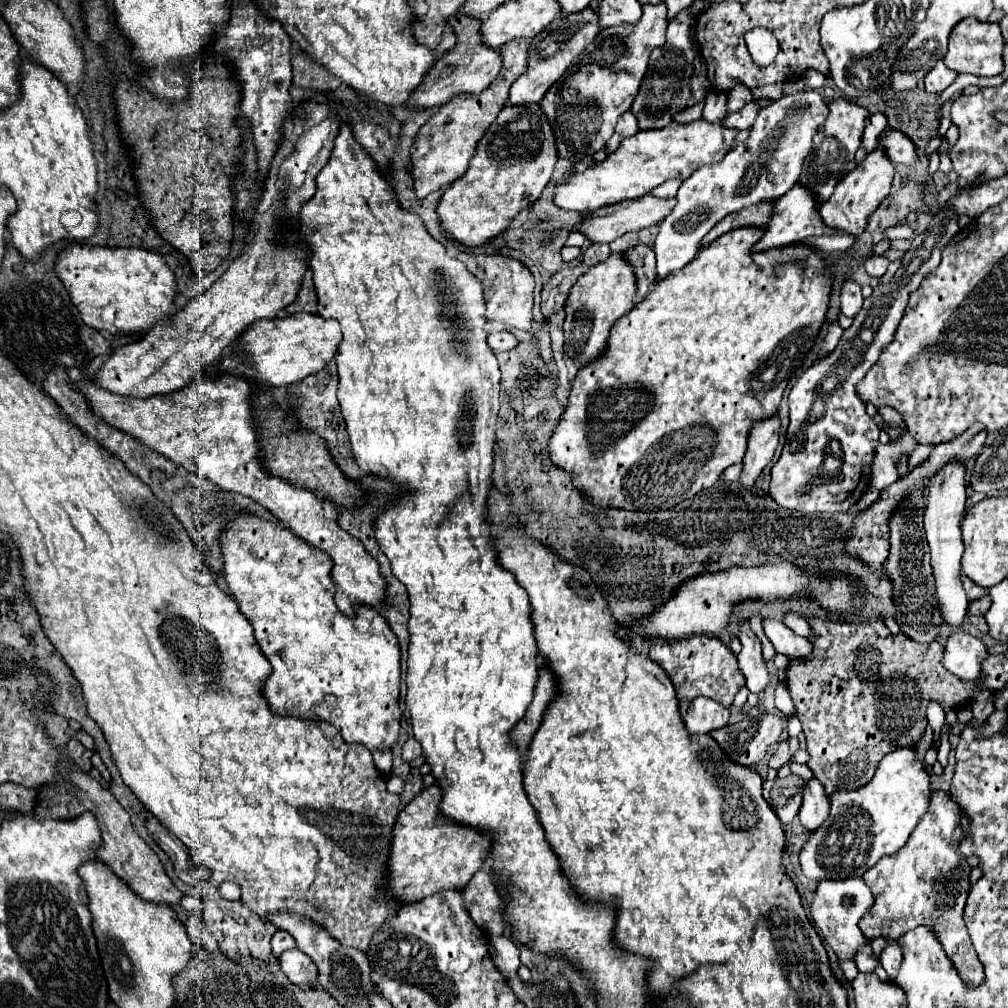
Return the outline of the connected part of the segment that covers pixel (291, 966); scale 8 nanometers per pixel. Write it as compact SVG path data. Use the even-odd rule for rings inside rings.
M298 948L282 952L278 956L278 962L288 980L298 986L310 986L318 978L316 964L308 956L304 956L304 952L300 952Z

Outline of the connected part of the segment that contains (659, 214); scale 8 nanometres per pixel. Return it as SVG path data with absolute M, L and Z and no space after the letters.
M642 196L642 198L636 198L636 200L628 200L628 202L620 202L620 204L612 204L612 206L604 206L596 212L590 212L586 214L580 224L576 226L576 230L580 234L584 234L590 242L602 242L602 244L610 244L612 240L620 238L622 234L626 232L632 232L632 230L642 230L642 228L648 228L652 224L658 224L662 222L670 212L672 212L676 204L676 198L656 198L656 196Z

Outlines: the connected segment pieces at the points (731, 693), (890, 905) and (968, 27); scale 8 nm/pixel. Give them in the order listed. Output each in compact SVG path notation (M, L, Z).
M690 636L684 640L652 644L650 646L650 658L656 660L666 670L666 674L670 676L670 680L676 688L678 700L680 700L680 714L682 716L688 710L688 704L696 696L712 698L712 700L720 702L722 706L730 708L736 692L746 684L744 674L738 670L736 656L718 638Z
M936 790L930 794L928 812L920 818L908 842L896 854L878 860L876 866L864 872L862 878L874 894L874 904L868 914L864 914L864 920L860 920L860 930L868 940L878 936L898 940L918 926L932 928L948 960L952 960L960 972L962 982L966 986L980 986L984 982L984 968L962 920L970 890L970 866L966 858L956 852L956 840L960 840L960 806L948 794Z
M964 18L954 26L950 34L950 46L944 64L954 72L966 72L974 76L998 76L1004 70L1002 50L1004 50L1004 38L1000 34L998 24L980 22L976 18Z

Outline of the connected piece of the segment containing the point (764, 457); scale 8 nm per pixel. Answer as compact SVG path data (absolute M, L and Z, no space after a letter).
M778 414L752 424L752 430L748 434L748 450L744 456L744 470L740 476L742 486L752 488L764 466L768 466L768 462L772 460L778 444L778 428Z

